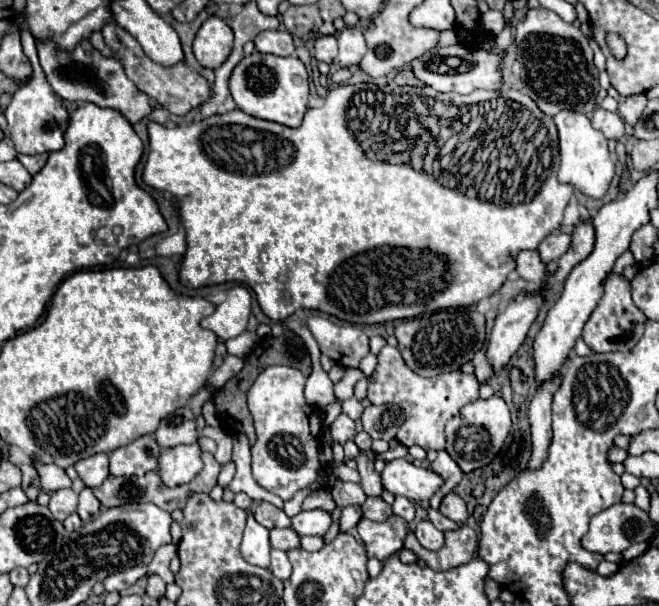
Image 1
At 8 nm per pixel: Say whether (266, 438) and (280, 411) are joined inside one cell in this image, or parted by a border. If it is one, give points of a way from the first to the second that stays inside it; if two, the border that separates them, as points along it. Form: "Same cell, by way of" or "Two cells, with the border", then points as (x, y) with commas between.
Same cell, by way of (272, 423)

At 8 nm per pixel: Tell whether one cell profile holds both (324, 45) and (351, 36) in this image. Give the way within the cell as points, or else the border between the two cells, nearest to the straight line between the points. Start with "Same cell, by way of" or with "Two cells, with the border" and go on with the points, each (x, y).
Two cells, with the border (335, 64), (336, 57), (338, 54), (338, 42), (336, 39), (336, 35)

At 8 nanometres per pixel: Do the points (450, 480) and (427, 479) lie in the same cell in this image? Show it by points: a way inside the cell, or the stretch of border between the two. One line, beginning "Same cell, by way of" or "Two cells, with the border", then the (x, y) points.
Two cells, with the border (428, 466), (443, 479), (442, 487), (434, 493), (434, 496), (431, 496), (428, 506)

